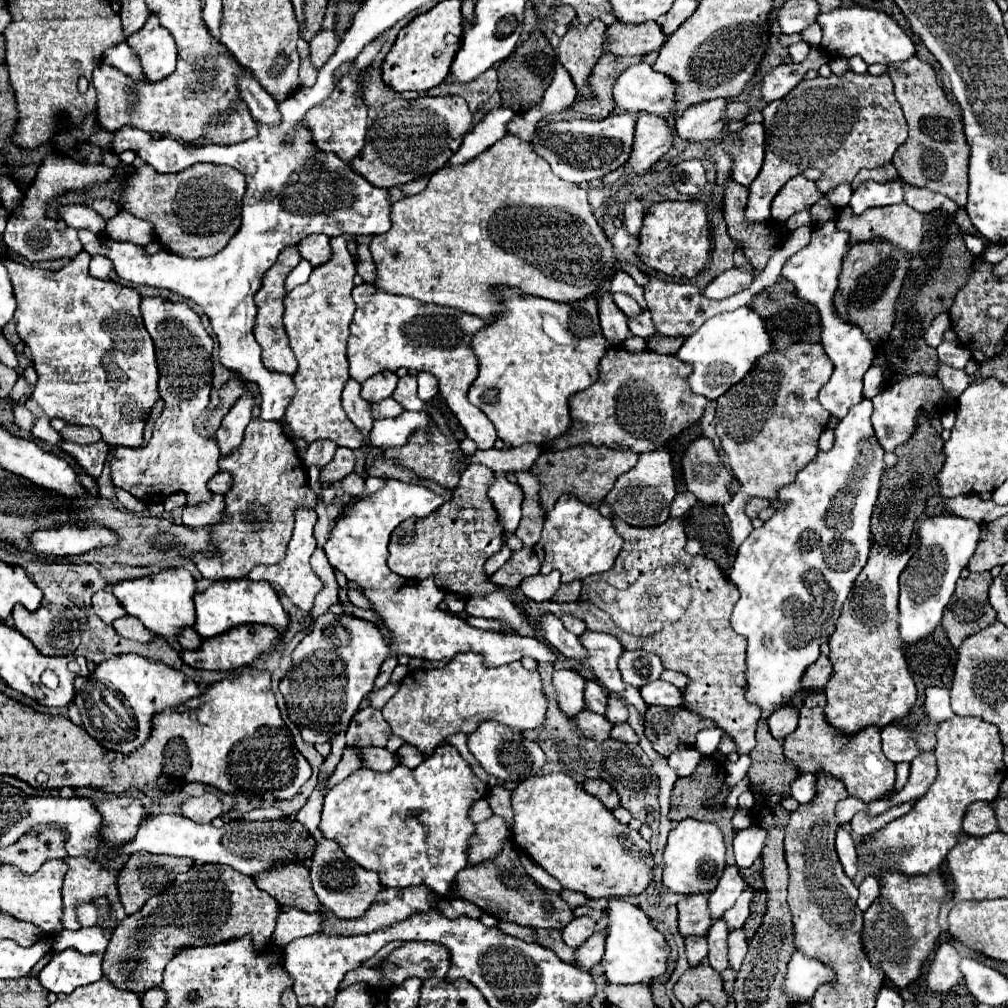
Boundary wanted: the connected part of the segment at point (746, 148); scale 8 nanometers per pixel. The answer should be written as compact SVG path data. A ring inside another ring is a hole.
M747 124L741 128L737 142L731 146L729 154L733 156L733 180L749 186L761 170L763 164L763 146L765 146L765 132L763 124Z

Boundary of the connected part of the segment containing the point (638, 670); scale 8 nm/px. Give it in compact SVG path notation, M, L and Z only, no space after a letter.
M629 650L619 658L619 670L627 684L641 688L647 682L653 682L661 676L663 666L659 656L649 654L645 650Z

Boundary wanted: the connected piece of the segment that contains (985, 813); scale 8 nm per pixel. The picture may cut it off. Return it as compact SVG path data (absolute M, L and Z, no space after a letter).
M973 802L967 808L967 814L963 818L963 832L967 836L987 836L997 830L999 828L997 828L995 812L989 806L989 802Z

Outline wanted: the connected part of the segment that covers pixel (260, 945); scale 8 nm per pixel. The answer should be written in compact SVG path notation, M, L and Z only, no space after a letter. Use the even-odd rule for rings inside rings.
M193 866L189 872L179 874L175 878L177 882L165 890L159 896L153 896L139 912L127 916L111 934L109 946L105 950L103 958L103 976L111 980L115 988L129 990L143 994L149 988L155 988L161 984L163 970L173 960L173 956L185 948L191 946L209 946L209 944L223 944L229 940L243 938L245 934L251 934L253 946L257 950L263 950L277 926L277 916L279 916L279 904L273 900L267 892L261 892L251 876L245 876L229 866Z

